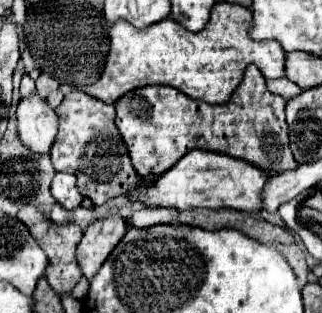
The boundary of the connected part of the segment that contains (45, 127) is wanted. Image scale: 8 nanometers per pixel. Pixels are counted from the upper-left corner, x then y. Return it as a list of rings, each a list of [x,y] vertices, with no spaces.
[[[34,91],[30,97],[20,99],[16,117],[20,141],[34,153],[48,153],[58,131],[58,117],[48,101]]]

